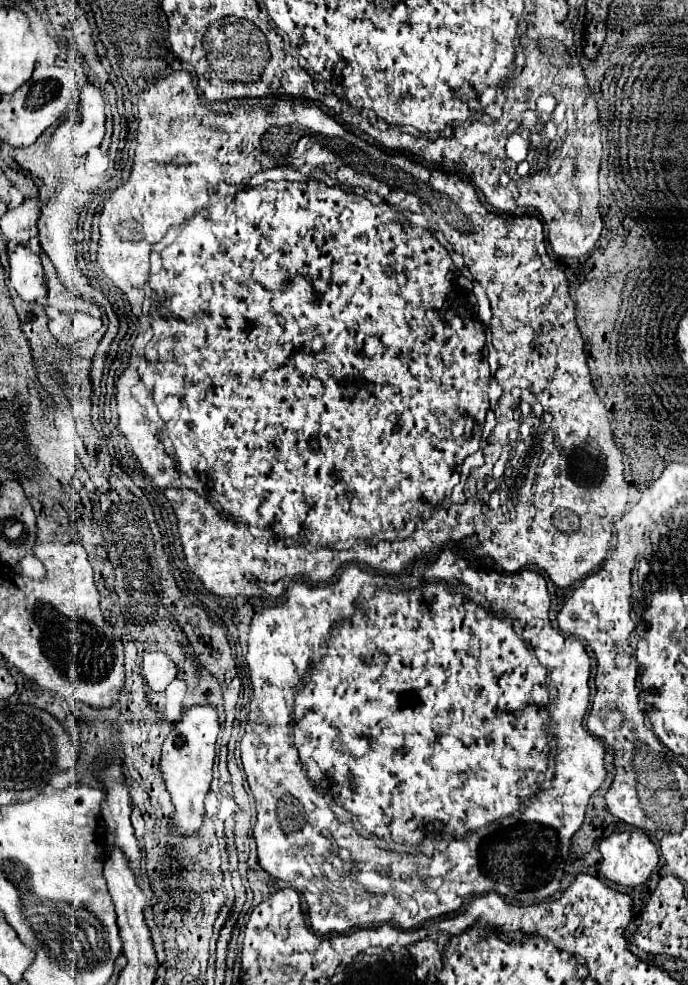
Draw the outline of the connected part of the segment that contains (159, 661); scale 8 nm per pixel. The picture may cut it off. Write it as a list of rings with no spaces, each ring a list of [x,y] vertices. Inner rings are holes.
[[[149,652],[143,658],[143,676],[147,680],[147,688],[153,692],[163,692],[167,684],[177,676],[177,666],[163,652]]]

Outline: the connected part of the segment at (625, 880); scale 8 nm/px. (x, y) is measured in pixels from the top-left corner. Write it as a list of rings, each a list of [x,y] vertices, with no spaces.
[[[633,830],[633,832],[615,832],[611,836],[607,836],[601,846],[601,866],[599,866],[599,874],[605,878],[605,880],[611,880],[615,884],[621,884],[621,886],[627,886],[627,888],[635,888],[635,886],[643,886],[653,870],[657,868],[659,864],[659,854],[657,854],[657,846],[647,838],[645,832],[641,830]]]

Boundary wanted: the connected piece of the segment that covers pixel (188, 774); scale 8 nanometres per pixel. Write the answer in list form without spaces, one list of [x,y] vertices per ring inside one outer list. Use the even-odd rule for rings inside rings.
[[[197,704],[183,712],[181,720],[173,726],[163,742],[161,754],[161,774],[167,784],[167,792],[171,794],[175,812],[169,816],[171,824],[177,830],[177,838],[185,838],[193,834],[205,814],[205,796],[211,786],[211,766],[215,758],[215,740],[219,734],[219,716],[213,706]]]

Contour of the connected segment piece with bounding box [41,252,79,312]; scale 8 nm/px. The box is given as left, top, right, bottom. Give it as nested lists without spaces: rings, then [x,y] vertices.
[[[41,252],[41,262],[45,268],[45,276],[47,276],[47,292],[49,292],[49,306],[61,310],[61,312],[69,312],[69,310],[77,310],[79,302],[75,298],[75,294],[71,294],[59,280],[51,260],[47,258],[45,252]]]

